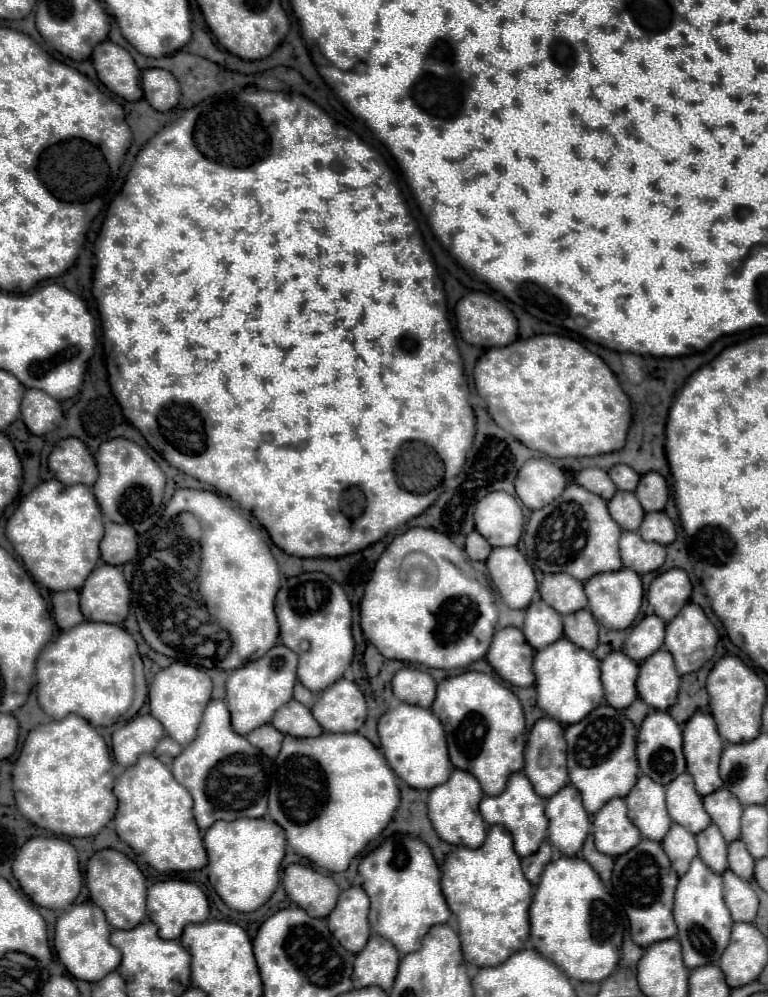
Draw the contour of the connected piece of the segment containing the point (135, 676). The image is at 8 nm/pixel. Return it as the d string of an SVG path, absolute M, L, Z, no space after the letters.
M82 622L48 644L36 662L40 708L54 720L80 714L92 726L112 726L124 714L131 719L148 697L143 666L134 638L122 626Z

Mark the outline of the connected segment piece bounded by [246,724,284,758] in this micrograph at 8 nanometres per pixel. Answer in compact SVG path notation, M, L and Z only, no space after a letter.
M264 724L264 726L256 728L254 732L250 732L246 738L248 738L248 742L252 742L252 746L264 750L264 754L274 758L280 752L280 744L282 744L284 734L278 732L272 724Z

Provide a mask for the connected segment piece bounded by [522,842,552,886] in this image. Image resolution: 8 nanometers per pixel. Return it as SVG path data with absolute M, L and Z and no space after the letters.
M544 842L536 854L522 858L522 868L524 868L524 874L530 880L530 884L536 886L540 882L540 874L544 870L544 866L550 862L550 858L552 858L552 846L548 842Z

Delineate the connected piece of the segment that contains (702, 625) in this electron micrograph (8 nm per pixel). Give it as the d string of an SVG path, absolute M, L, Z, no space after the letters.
M688 602L688 606L684 606L684 610L680 610L680 614L672 622L668 622L666 640L664 640L662 648L668 650L674 656L676 670L680 674L690 674L690 672L698 672L714 656L716 642L718 642L716 628L704 616L704 612L702 612L702 608L698 604Z

